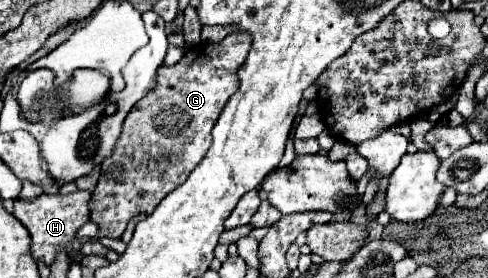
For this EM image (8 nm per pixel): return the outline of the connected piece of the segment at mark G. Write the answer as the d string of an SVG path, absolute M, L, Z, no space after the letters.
M246 31L232 33L224 37L224 41L220 43L196 45L194 49L188 49L186 55L176 65L172 67L162 65L158 69L156 87L144 99L140 99L128 113L122 135L116 143L116 151L112 157L108 157L102 163L100 171L102 175L90 199L90 219L102 227L102 239L104 237L120 239L132 217L140 213L150 215L158 207L158 203L176 187L180 187L186 181L186 177L192 173L192 169L202 161L212 143L210 131L214 123L218 121L226 101L238 91L240 81L236 71L244 63L250 45L252 37Z

